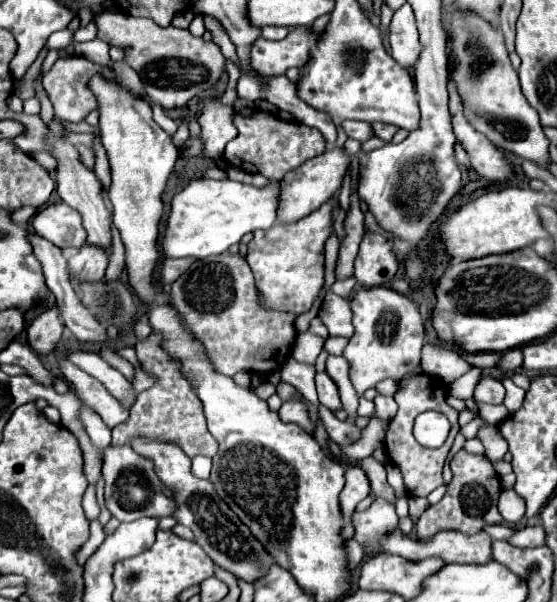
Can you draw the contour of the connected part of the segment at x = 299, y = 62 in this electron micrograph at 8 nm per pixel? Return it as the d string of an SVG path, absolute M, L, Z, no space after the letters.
M294 26L280 42L256 38L250 46L250 66L264 78L284 76L288 68L304 68L310 50L318 46L322 34L310 26Z

